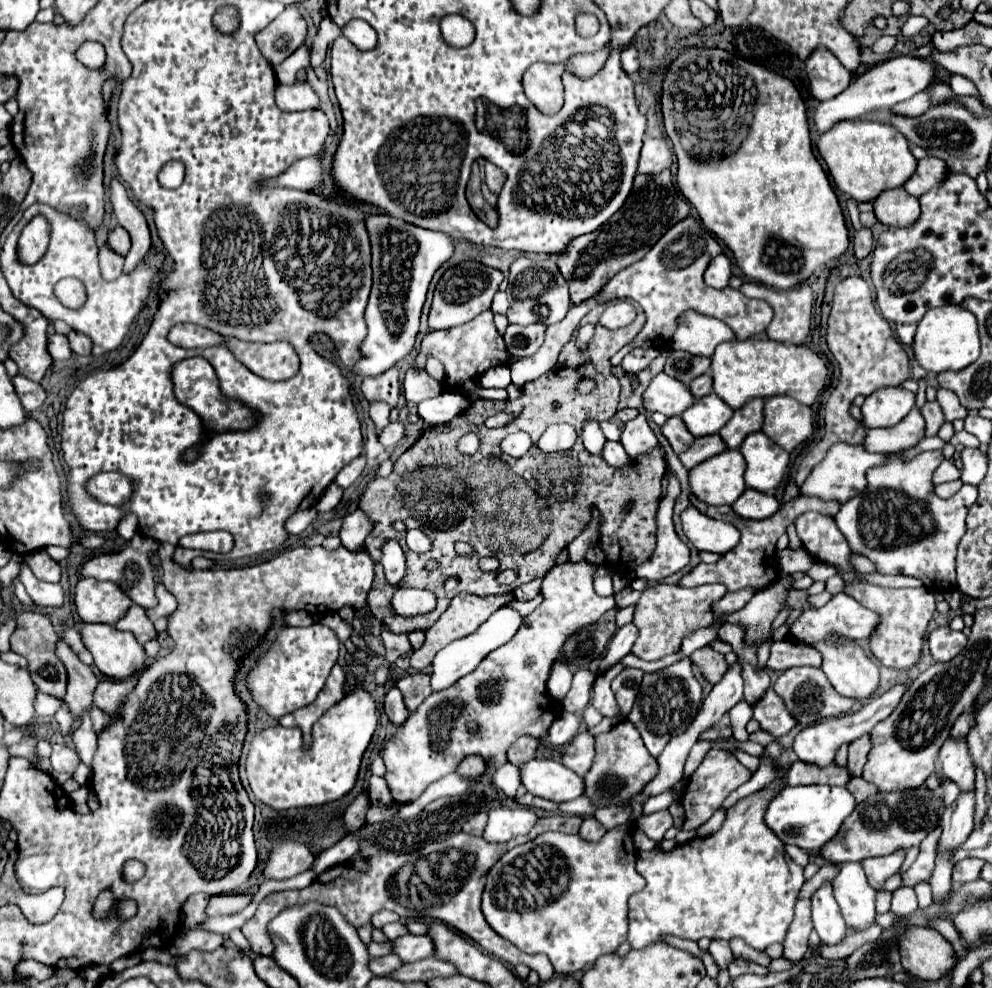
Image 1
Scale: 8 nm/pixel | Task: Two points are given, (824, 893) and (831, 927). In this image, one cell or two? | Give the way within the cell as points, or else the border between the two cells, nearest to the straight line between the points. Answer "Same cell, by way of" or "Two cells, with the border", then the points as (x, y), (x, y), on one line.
Same cell, by way of (832, 924)

